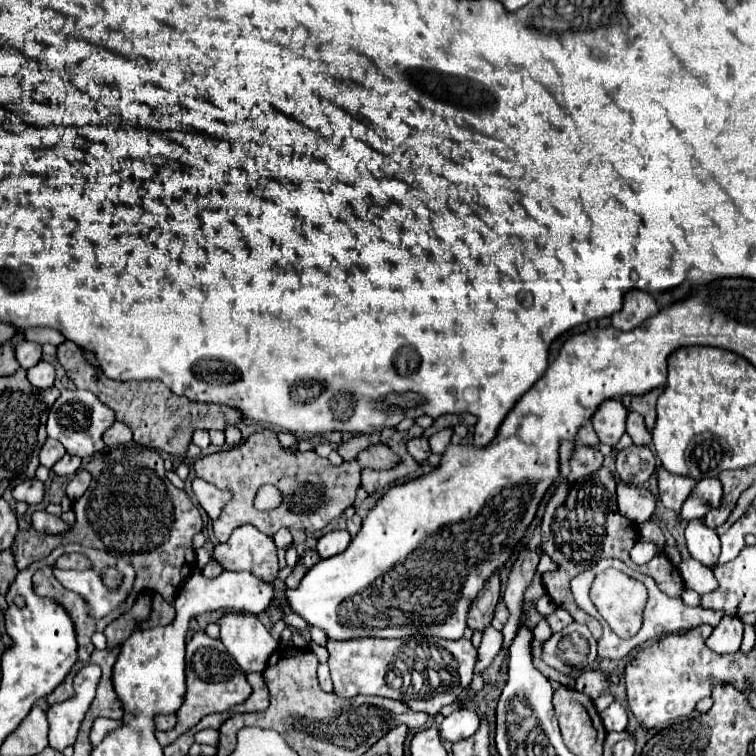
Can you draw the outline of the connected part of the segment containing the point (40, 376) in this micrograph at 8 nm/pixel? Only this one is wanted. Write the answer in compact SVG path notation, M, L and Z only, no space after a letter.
M39 362L37 366L33 366L31 370L27 370L27 380L35 386L35 388L51 388L53 380L55 380L55 368L47 362Z

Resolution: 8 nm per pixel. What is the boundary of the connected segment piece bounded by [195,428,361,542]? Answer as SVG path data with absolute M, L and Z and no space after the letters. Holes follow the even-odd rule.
M265 428L263 432L251 434L241 446L197 458L195 474L215 484L217 488L229 488L233 492L233 500L213 522L213 532L217 540L227 542L233 528L241 524L253 524L267 536L273 536L279 528L297 528L309 532L323 530L333 518L339 518L345 508L353 506L356 491L360 487L361 464L356 458L353 462L333 466L317 452L291 452L279 444L275 430ZM261 484L277 486L285 496L283 506L271 512L255 510L255 488L259 488Z

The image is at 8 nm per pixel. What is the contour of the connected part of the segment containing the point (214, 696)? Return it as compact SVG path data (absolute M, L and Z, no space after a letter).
M205 632L193 634L193 638L187 642L187 694L183 700L183 706L177 710L177 726L167 732L157 732L159 744L167 746L173 740L177 740L181 734L185 734L189 728L193 728L203 716L213 712L225 712L241 702L247 700L251 694L251 684L245 678L243 668L227 654L221 640L209 638Z

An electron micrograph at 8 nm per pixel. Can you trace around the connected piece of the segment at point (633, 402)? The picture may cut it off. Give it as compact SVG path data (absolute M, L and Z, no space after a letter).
M653 388L651 392L641 394L641 396L629 396L629 394L625 394L621 398L621 402L627 406L627 410L635 410L635 412L643 414L647 428L653 430L653 426L655 426L655 400L657 400L657 396L661 392L663 392L663 388Z

